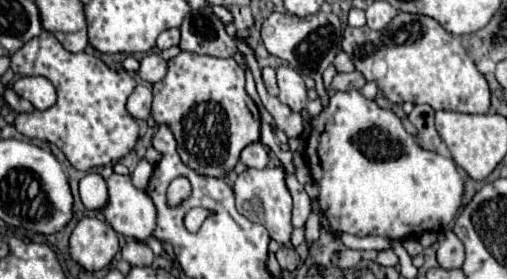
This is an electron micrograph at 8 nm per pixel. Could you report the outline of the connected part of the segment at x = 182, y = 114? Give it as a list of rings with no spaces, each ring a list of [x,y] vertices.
[[[181,51],[177,57],[169,59],[167,61],[167,73],[161,81],[157,81],[153,85],[153,109],[151,109],[151,115],[155,119],[157,125],[167,125],[171,129],[171,133],[175,133],[175,139],[177,139],[177,153],[181,157],[181,161],[197,171],[199,175],[205,175],[205,177],[225,177],[239,161],[239,153],[249,145],[249,143],[255,143],[259,141],[259,129],[261,129],[261,121],[259,121],[259,111],[257,111],[257,105],[253,103],[253,99],[247,95],[245,91],[245,71],[243,67],[235,61],[235,59],[221,59],[221,57],[207,57],[207,55],[197,55],[197,53],[187,53],[187,51]]]

